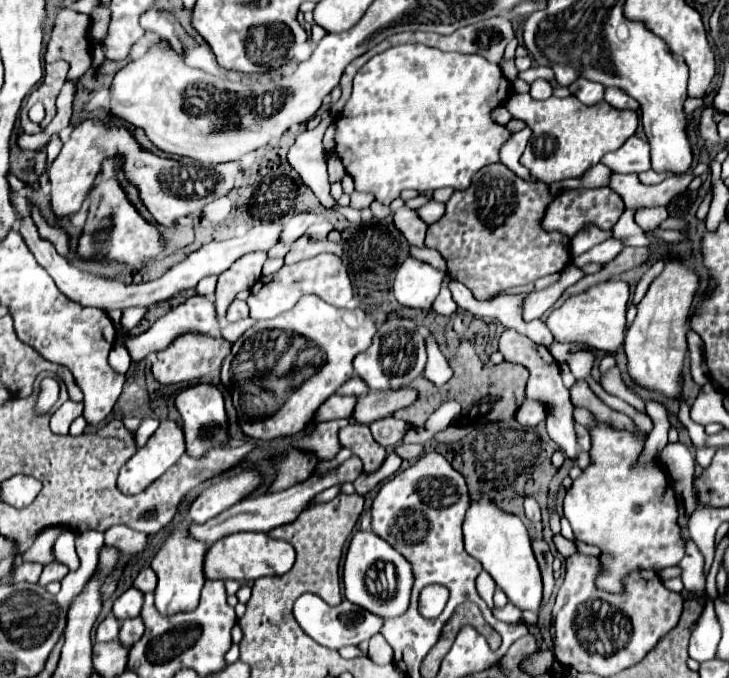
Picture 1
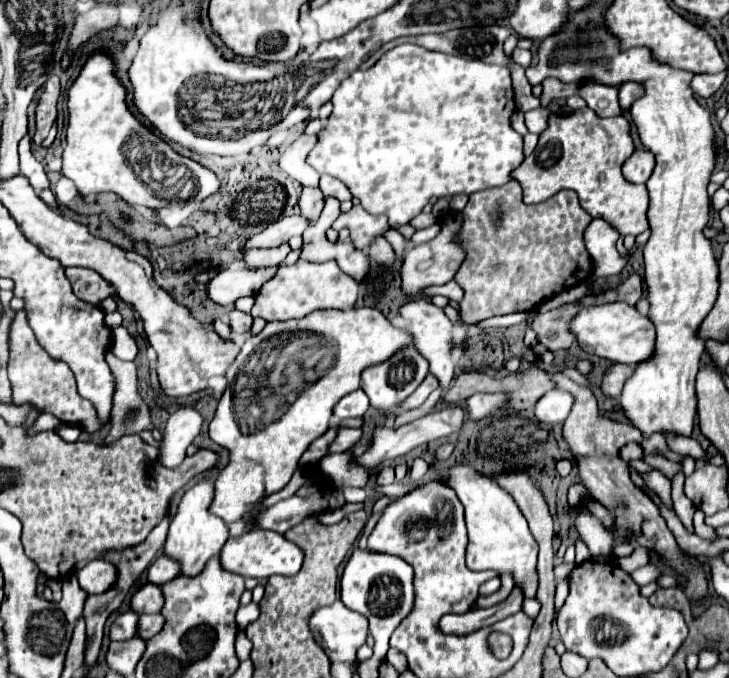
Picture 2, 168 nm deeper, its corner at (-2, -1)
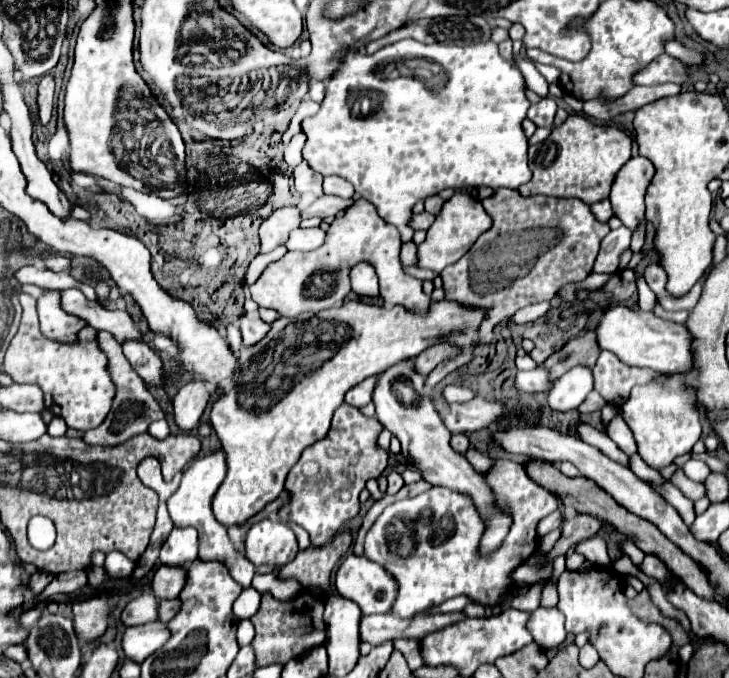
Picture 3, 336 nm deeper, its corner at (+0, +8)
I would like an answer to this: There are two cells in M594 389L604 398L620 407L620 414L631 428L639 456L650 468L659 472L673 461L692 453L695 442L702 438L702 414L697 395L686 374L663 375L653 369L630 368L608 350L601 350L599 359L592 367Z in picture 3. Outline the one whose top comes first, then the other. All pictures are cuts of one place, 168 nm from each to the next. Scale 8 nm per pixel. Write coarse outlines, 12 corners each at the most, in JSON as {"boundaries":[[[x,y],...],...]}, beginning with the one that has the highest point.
{"boundaries":[[[603,349],[592,371],[595,391],[618,407],[634,386],[664,376],[630,368]],[[691,376],[634,386],[618,414],[657,472],[692,453],[703,417]]]}

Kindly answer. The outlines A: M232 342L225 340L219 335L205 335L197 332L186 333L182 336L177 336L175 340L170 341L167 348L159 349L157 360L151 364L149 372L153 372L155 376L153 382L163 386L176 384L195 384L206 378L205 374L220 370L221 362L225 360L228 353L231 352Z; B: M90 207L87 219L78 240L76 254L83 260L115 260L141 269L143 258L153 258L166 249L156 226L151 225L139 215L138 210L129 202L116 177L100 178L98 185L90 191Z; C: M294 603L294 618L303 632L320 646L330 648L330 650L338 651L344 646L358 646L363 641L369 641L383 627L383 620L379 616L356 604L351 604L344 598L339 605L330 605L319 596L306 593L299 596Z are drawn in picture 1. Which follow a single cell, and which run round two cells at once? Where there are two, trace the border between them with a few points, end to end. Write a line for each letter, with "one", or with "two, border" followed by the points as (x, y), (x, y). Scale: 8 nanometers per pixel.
A: one
B: one
C: one

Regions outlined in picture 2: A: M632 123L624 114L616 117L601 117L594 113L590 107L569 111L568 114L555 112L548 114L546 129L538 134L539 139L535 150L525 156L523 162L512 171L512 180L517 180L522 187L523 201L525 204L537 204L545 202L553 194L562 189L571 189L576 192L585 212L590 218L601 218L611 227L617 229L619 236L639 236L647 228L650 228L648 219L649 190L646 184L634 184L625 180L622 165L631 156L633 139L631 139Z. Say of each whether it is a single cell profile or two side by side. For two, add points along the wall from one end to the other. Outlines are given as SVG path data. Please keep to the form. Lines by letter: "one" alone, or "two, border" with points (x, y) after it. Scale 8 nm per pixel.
A: one

